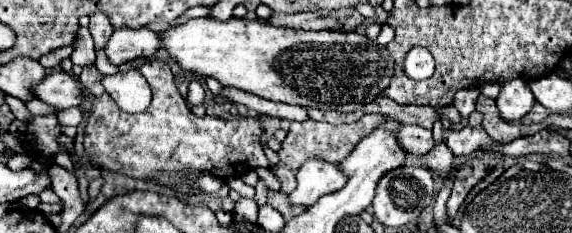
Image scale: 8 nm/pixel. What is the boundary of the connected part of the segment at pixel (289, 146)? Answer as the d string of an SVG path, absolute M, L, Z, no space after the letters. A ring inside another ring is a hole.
M365 114L363 118L359 118L353 124L327 124L327 122L315 122L315 120L305 120L305 122L293 122L291 130L287 134L287 138L283 140L283 146L279 150L279 166L273 168L273 174L279 178L281 182L281 192L289 194L295 190L297 186L297 170L303 162L311 160L311 158L319 158L319 160L327 160L327 162L343 162L347 158L347 154L351 154L351 150L357 146L357 142L361 138L365 138L379 122L383 116L379 114Z

